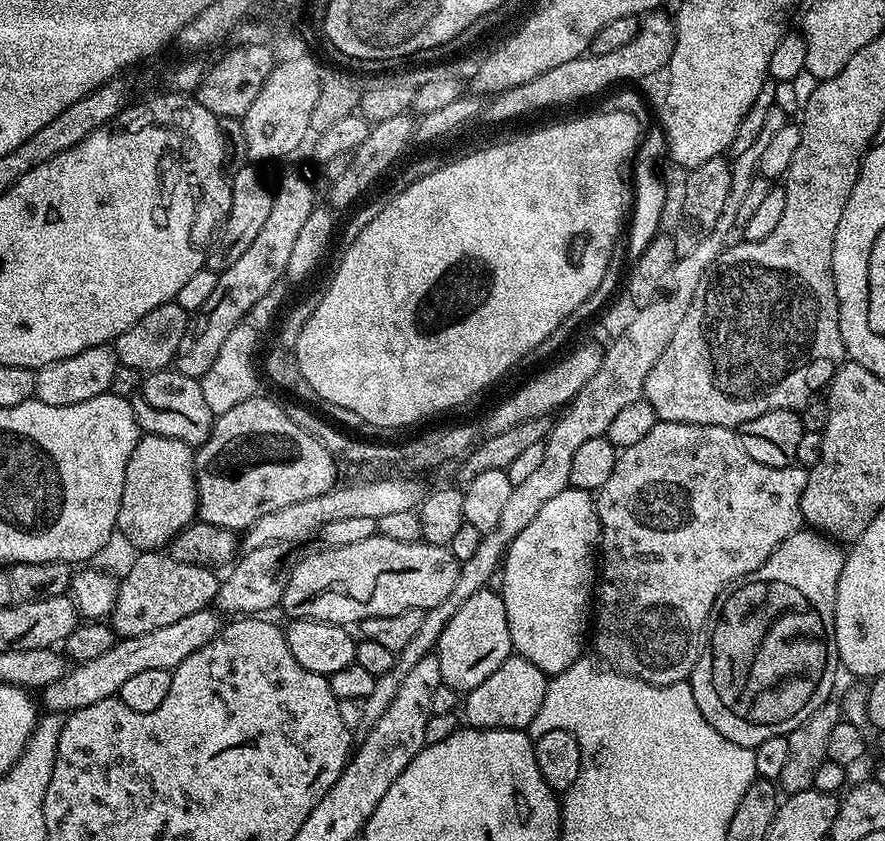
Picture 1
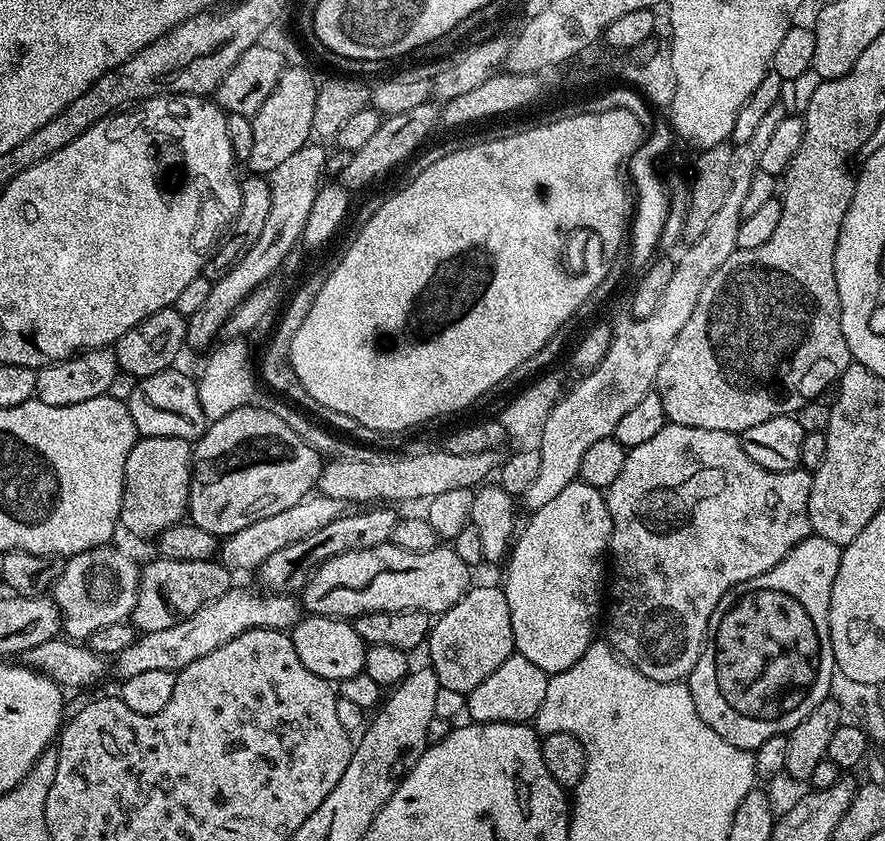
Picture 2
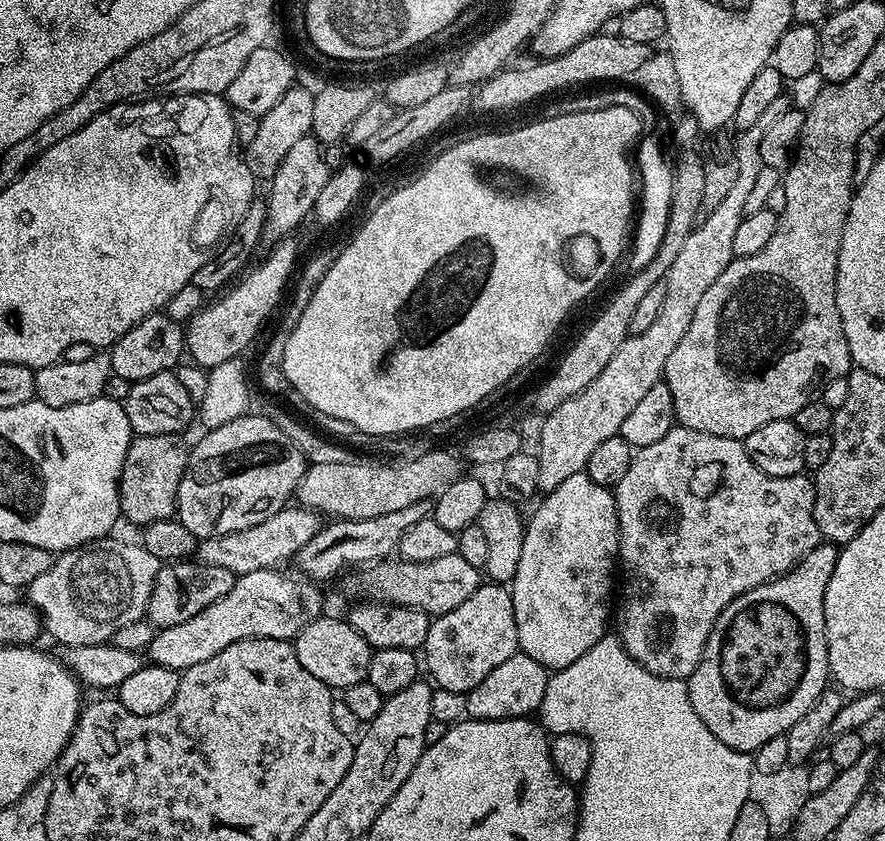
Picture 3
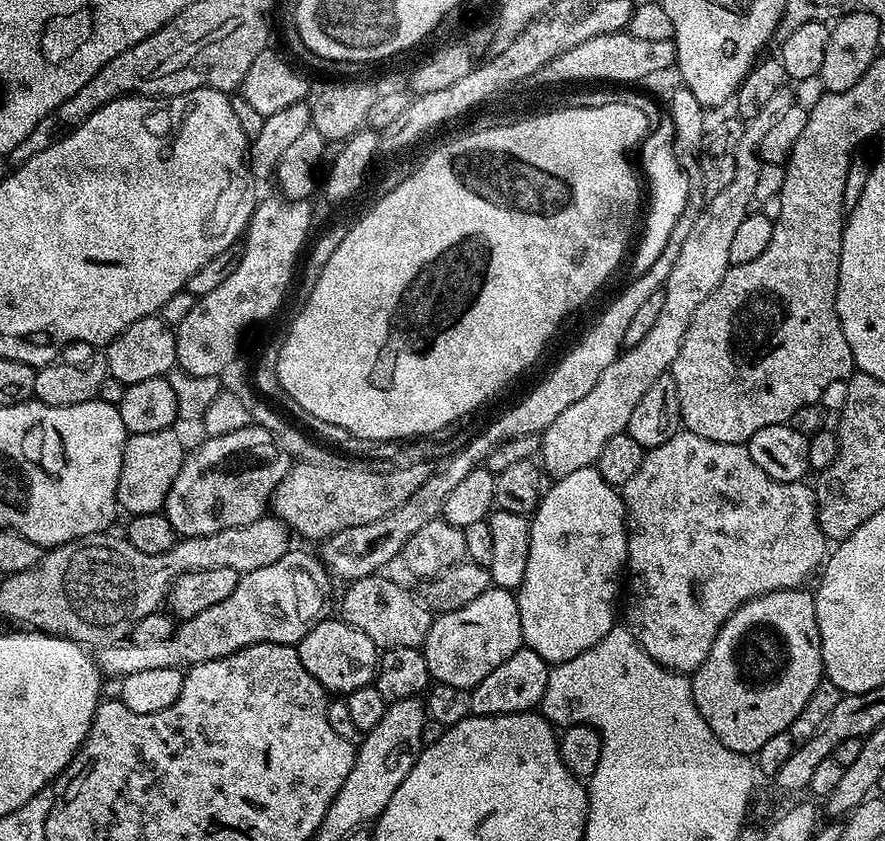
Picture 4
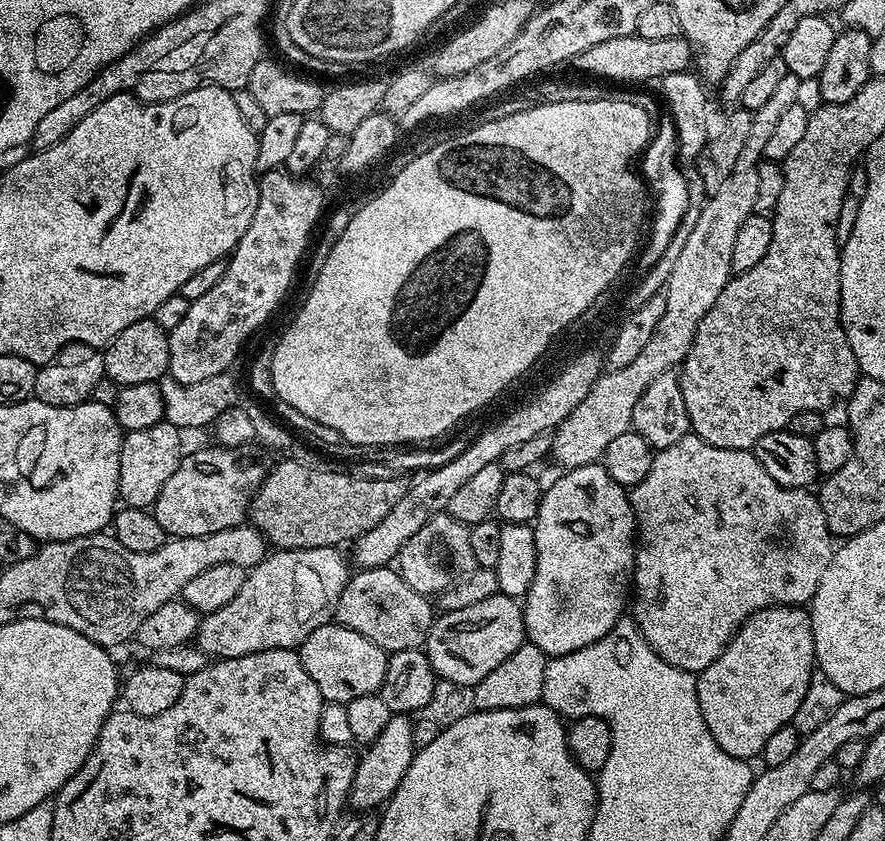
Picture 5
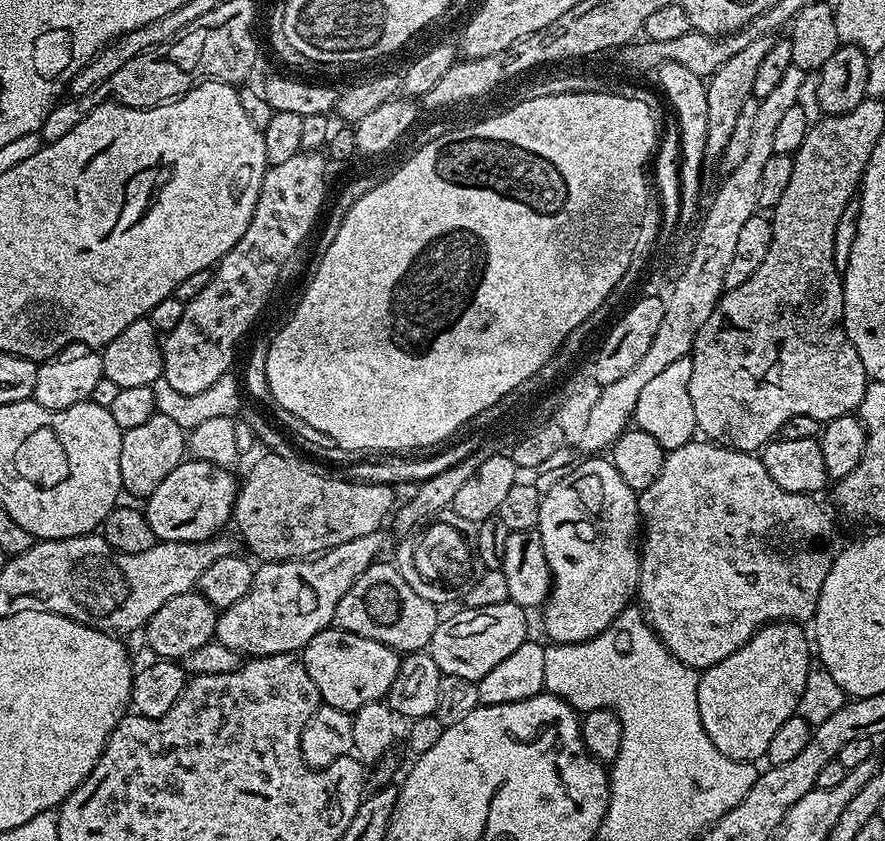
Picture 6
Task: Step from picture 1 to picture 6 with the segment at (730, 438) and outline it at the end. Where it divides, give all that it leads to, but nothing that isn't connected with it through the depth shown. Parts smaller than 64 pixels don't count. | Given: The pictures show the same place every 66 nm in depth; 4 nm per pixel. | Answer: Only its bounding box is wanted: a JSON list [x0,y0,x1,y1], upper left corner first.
[638,438,834,670]

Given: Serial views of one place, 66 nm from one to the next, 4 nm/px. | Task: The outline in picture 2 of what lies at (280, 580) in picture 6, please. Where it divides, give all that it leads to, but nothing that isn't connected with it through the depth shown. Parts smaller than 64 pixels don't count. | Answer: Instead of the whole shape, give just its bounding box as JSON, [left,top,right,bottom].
[110,587,302,681]

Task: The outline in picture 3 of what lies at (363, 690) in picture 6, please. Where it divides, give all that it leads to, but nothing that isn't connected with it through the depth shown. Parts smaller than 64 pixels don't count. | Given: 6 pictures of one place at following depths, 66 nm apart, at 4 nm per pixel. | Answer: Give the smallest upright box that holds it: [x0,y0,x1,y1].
[294,614,373,690]

